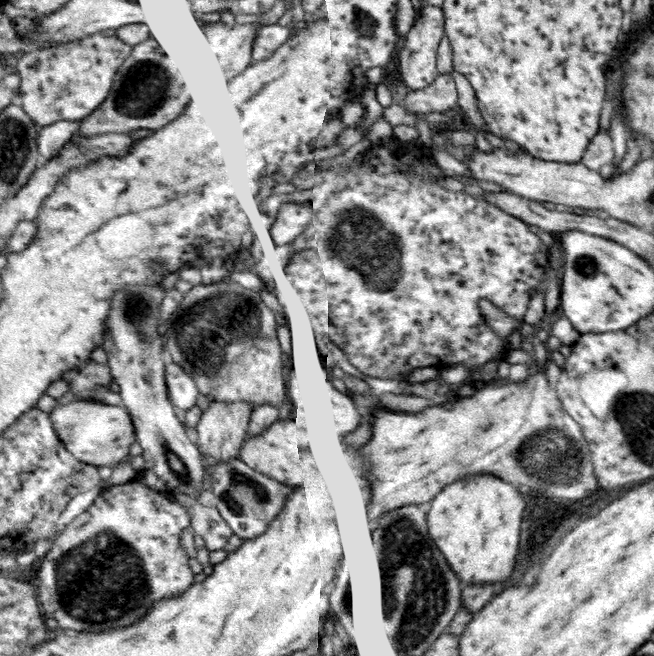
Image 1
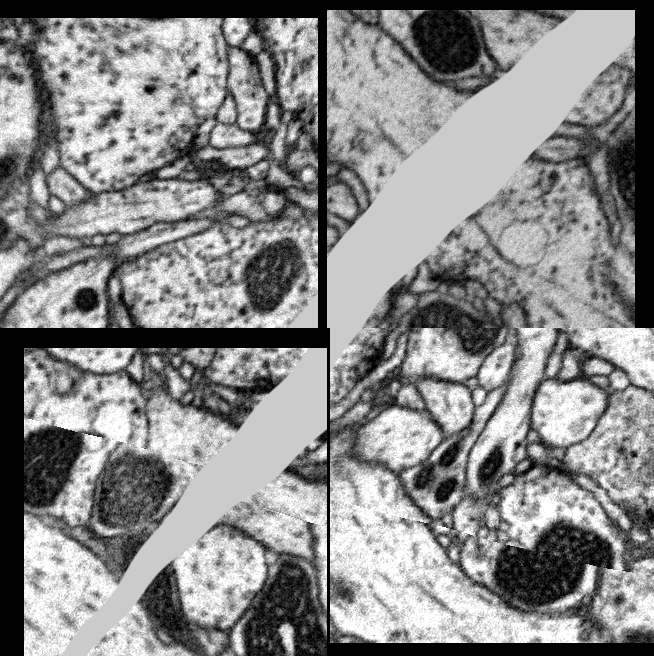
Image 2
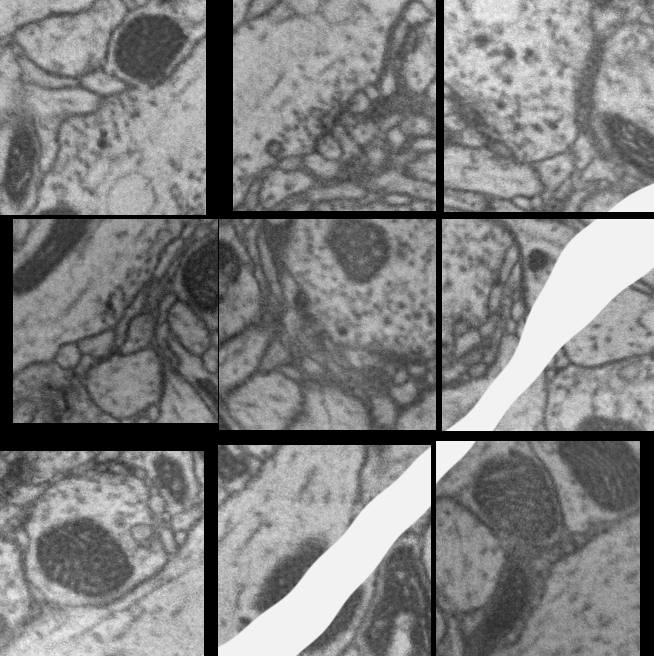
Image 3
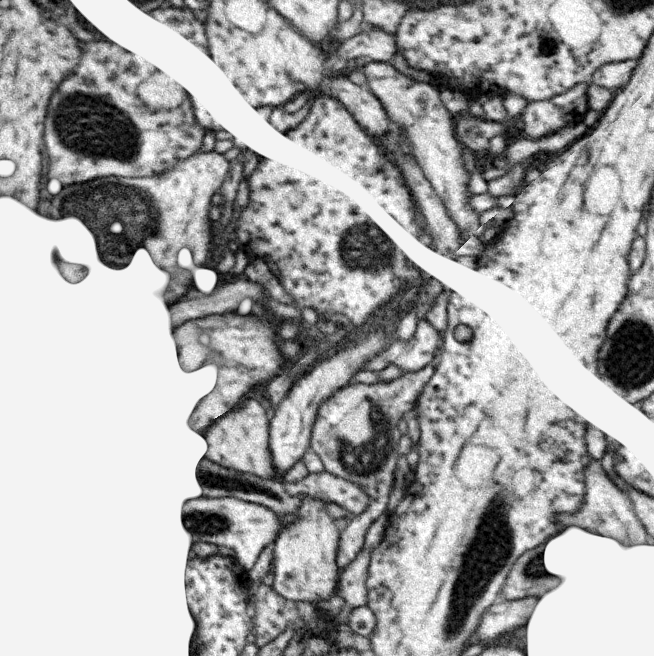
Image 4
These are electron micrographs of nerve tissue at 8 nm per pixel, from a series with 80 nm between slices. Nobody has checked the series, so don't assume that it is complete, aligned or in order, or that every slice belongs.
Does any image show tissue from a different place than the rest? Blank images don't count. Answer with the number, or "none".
none

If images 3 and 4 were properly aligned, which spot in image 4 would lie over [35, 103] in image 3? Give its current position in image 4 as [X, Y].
[608, 512]

